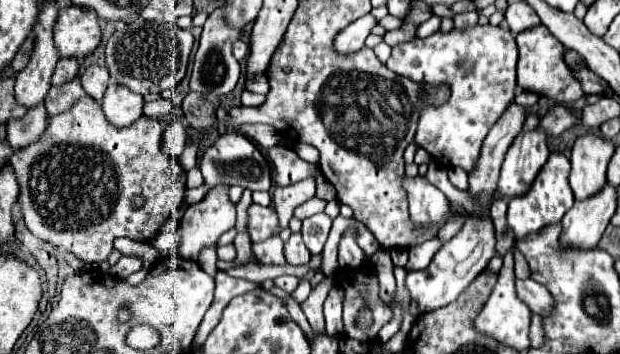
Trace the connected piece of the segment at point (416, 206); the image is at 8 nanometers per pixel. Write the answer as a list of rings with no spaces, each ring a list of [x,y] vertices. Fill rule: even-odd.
[[[404,175],[402,187],[408,193],[410,217],[414,225],[434,225],[444,219],[448,211],[448,199],[428,179],[424,179],[422,175]]]

